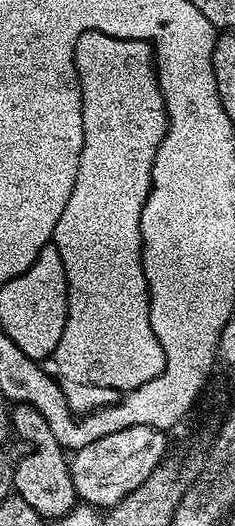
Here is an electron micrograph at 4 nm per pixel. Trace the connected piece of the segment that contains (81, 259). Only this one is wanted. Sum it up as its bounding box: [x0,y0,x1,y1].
[52,29,166,391]

